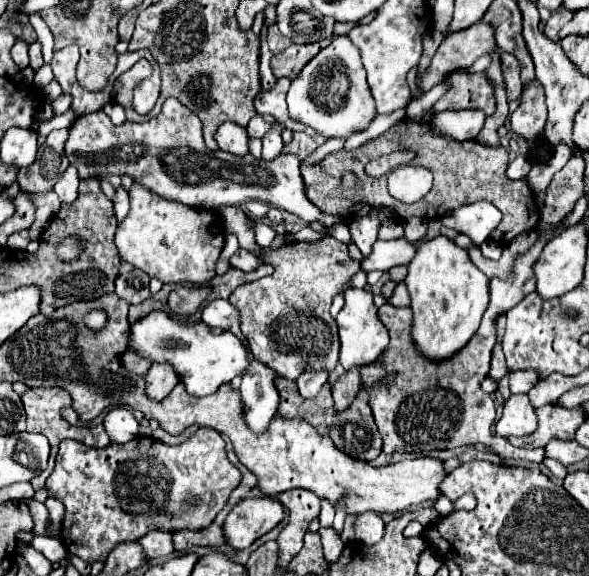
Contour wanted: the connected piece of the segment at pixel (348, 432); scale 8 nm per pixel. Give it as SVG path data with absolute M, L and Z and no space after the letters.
M277 378L277 388L281 392L281 406L279 406L279 414L283 418L303 418L305 422L309 422L321 436L329 436L333 440L333 444L345 452L347 456L351 458L357 458L357 460L365 460L365 462L371 462L375 460L379 454L381 454L381 434L375 426L375 418L373 418L373 412L371 412L371 406L369 406L369 392L367 390L361 390L355 398L355 402L345 410L345 412L335 412L333 410L333 400L331 400L331 392L329 392L329 386L325 384L323 390L319 392L317 398L311 398L311 400L305 400L301 398L299 390L297 390L297 384L291 382L291 380L285 380L285 378Z

